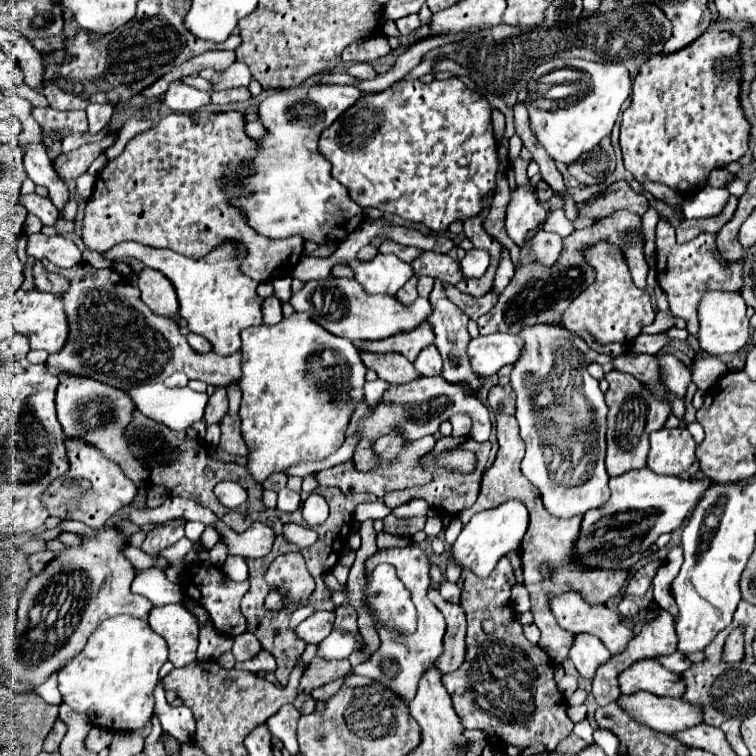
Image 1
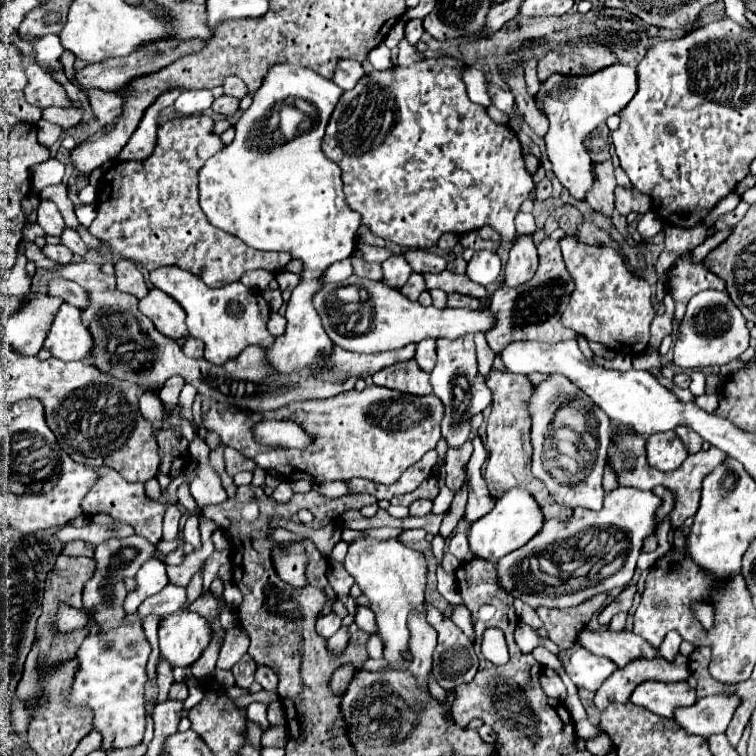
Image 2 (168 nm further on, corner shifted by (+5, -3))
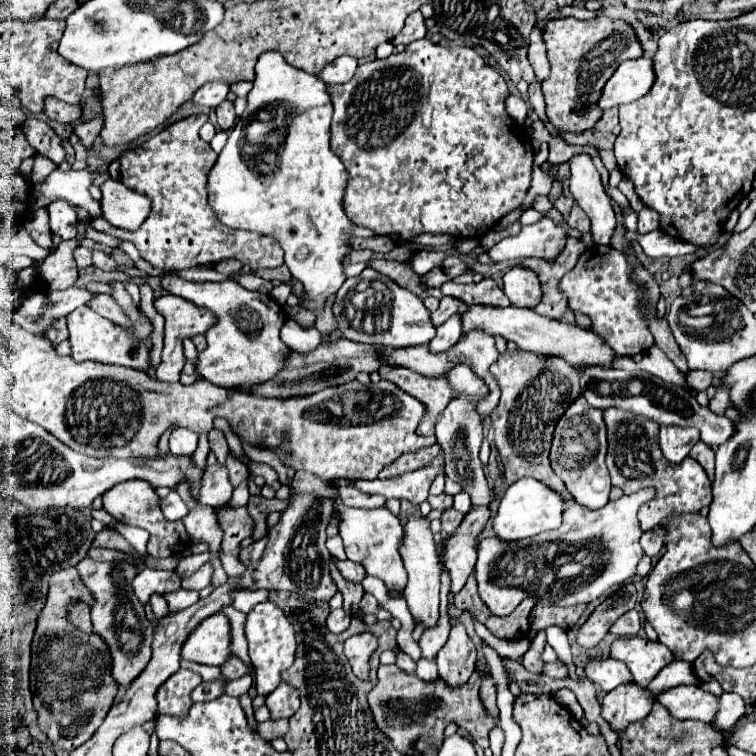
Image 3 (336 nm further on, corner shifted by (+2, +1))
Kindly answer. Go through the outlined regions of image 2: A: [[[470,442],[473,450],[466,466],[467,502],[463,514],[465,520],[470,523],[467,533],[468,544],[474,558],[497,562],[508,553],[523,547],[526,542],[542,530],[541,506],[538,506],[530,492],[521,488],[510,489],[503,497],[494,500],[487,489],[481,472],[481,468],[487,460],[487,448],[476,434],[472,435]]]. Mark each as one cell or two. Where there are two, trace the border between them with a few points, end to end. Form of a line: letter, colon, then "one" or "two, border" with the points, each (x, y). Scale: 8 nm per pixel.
A: two, border (496, 500), (488, 512), (470, 524)

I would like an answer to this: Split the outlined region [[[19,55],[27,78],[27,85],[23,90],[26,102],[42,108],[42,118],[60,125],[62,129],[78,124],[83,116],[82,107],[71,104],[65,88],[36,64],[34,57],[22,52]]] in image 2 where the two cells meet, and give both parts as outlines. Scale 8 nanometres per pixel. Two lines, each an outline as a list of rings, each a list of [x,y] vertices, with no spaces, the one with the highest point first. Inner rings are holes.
[[[19,52],[21,65],[27,78],[24,96],[27,103],[43,109],[48,107],[69,107],[70,99],[66,96],[65,88],[36,64],[34,57]]]
[[[72,104],[69,107],[52,106],[43,109],[42,118],[55,125],[60,125],[62,129],[68,129],[79,123],[83,116],[82,113],[82,107],[75,107]]]

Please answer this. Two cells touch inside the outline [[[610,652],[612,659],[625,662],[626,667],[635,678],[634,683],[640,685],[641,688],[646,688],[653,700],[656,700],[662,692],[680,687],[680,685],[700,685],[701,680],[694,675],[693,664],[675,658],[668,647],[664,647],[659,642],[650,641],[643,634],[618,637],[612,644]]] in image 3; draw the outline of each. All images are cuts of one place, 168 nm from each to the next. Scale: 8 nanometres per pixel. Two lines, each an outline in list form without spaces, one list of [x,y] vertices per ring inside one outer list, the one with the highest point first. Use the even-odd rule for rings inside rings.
[[[645,635],[633,637],[618,637],[611,647],[611,658],[625,662],[626,667],[635,678],[634,683],[646,688],[651,680],[657,677],[675,660],[668,647],[650,641]]]
[[[675,658],[667,667],[662,668],[657,677],[651,680],[646,690],[651,698],[656,700],[657,696],[664,691],[680,687],[680,685],[700,685],[700,681],[697,675],[694,675],[693,664]]]

